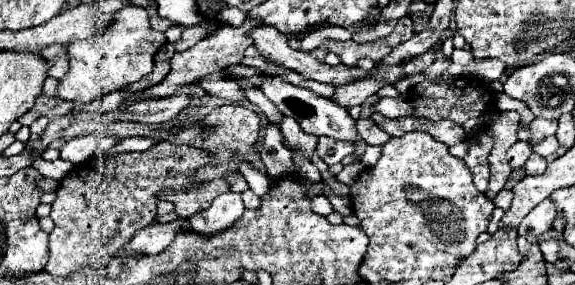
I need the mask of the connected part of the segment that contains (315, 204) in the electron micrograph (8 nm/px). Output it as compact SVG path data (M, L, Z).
M320 194L320 196L312 198L312 210L314 210L314 212L318 212L318 214L322 214L322 216L328 216L330 212L334 212L332 202L330 202L324 194Z

